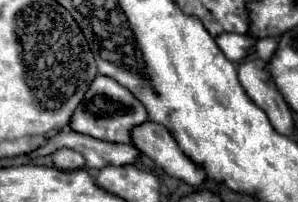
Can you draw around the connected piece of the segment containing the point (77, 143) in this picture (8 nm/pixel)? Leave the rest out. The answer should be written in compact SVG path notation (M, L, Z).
M64 130L64 132L58 132L56 136L48 138L34 152L30 152L30 158L52 156L58 148L70 148L70 150L80 152L84 156L88 168L104 168L108 164L114 164L114 166L134 164L136 158L140 156L140 152L130 144L112 144L112 142L96 140L86 134L78 134L74 130Z

